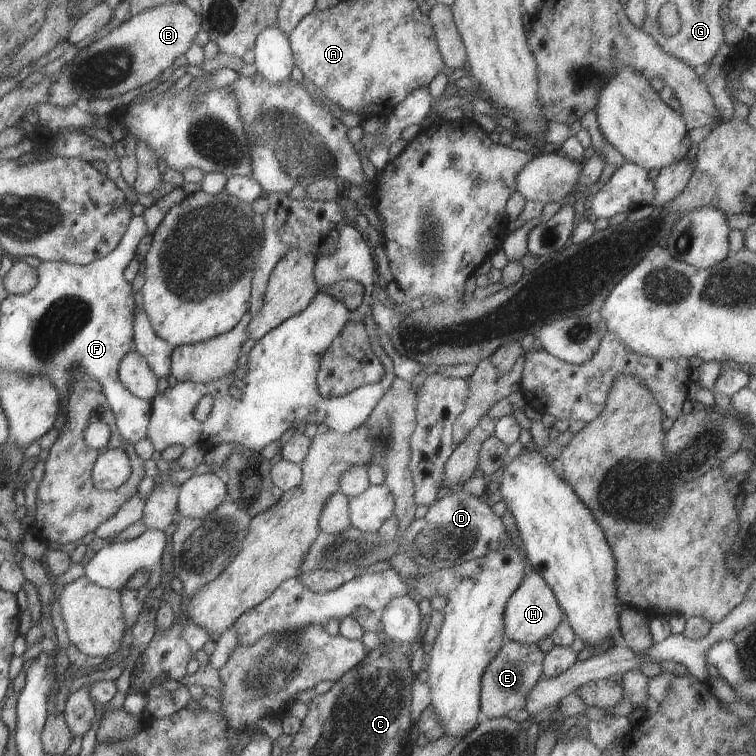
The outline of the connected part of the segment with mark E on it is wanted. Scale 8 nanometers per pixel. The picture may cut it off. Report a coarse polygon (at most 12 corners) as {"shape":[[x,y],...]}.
{"shape":[[503,640],[480,681],[480,714],[524,708],[542,678],[535,643]]}

